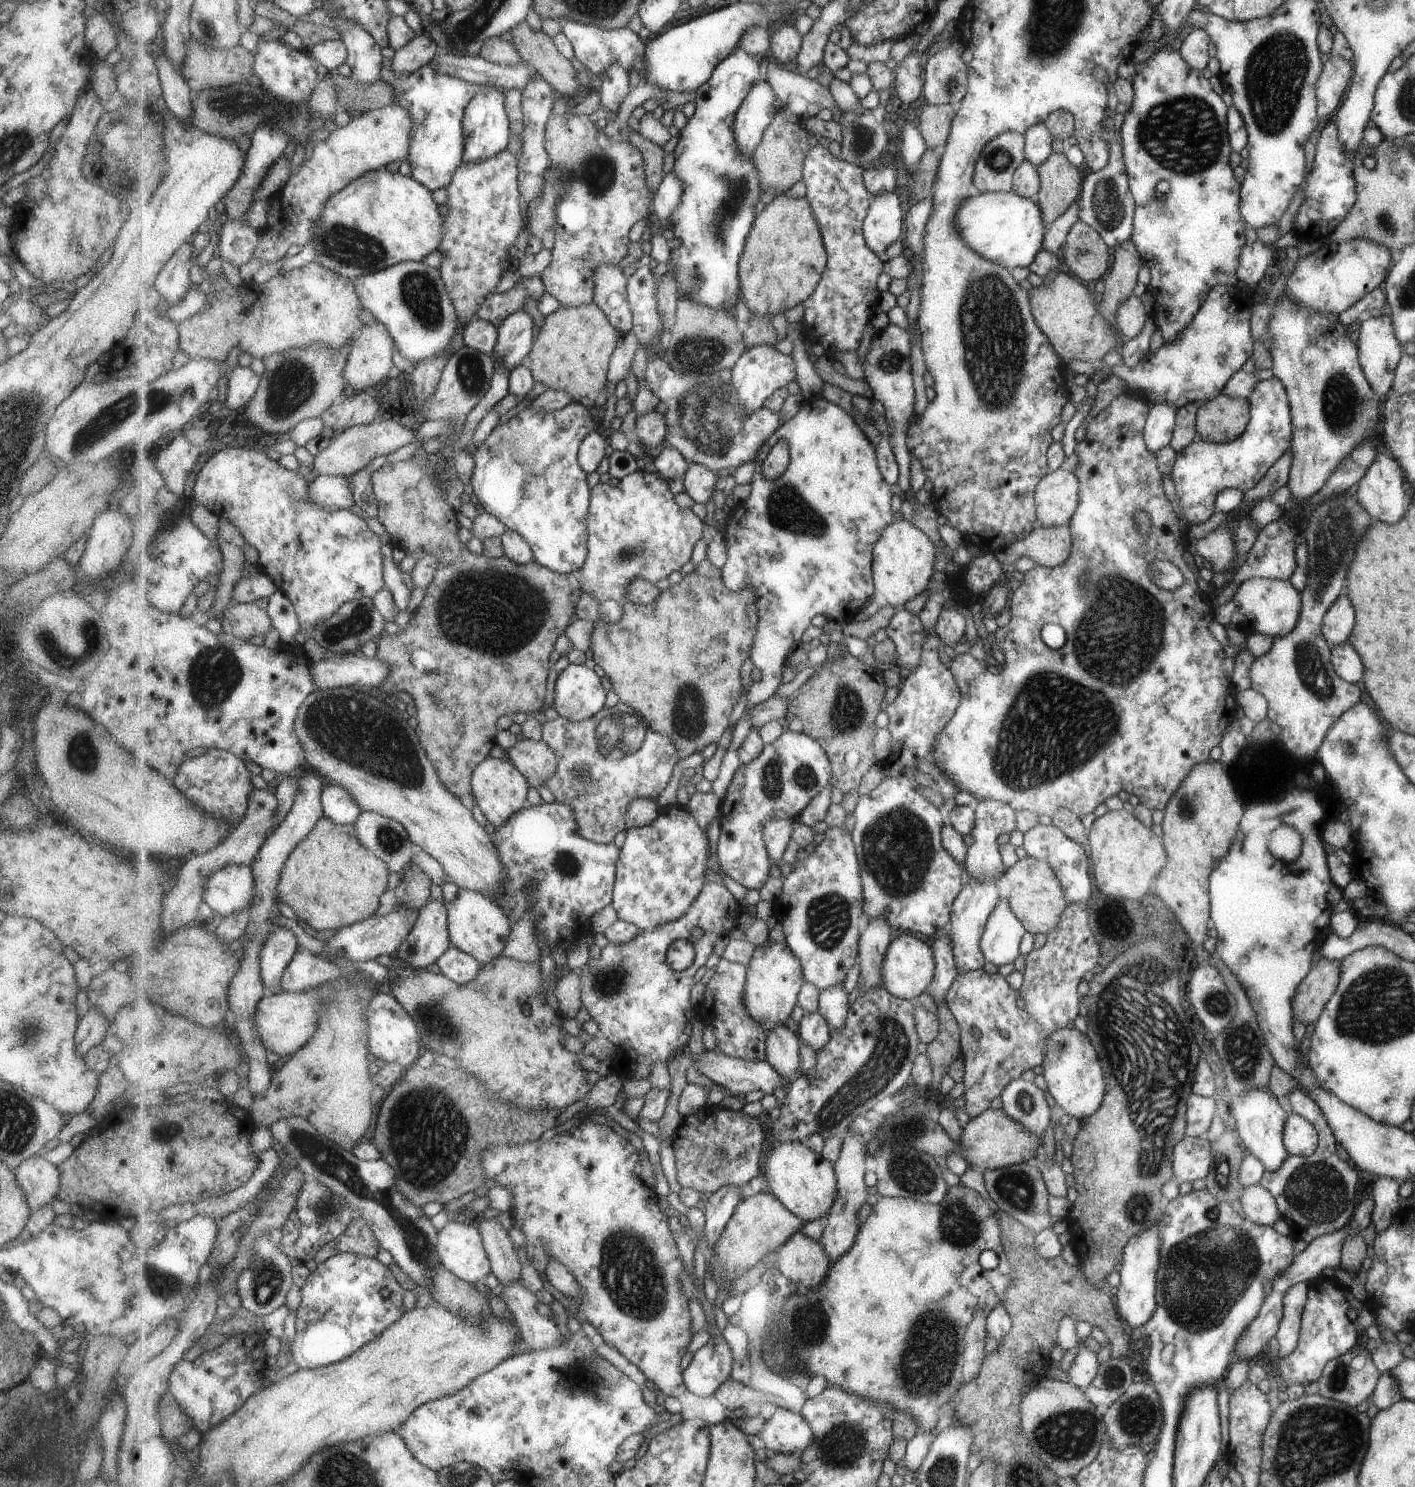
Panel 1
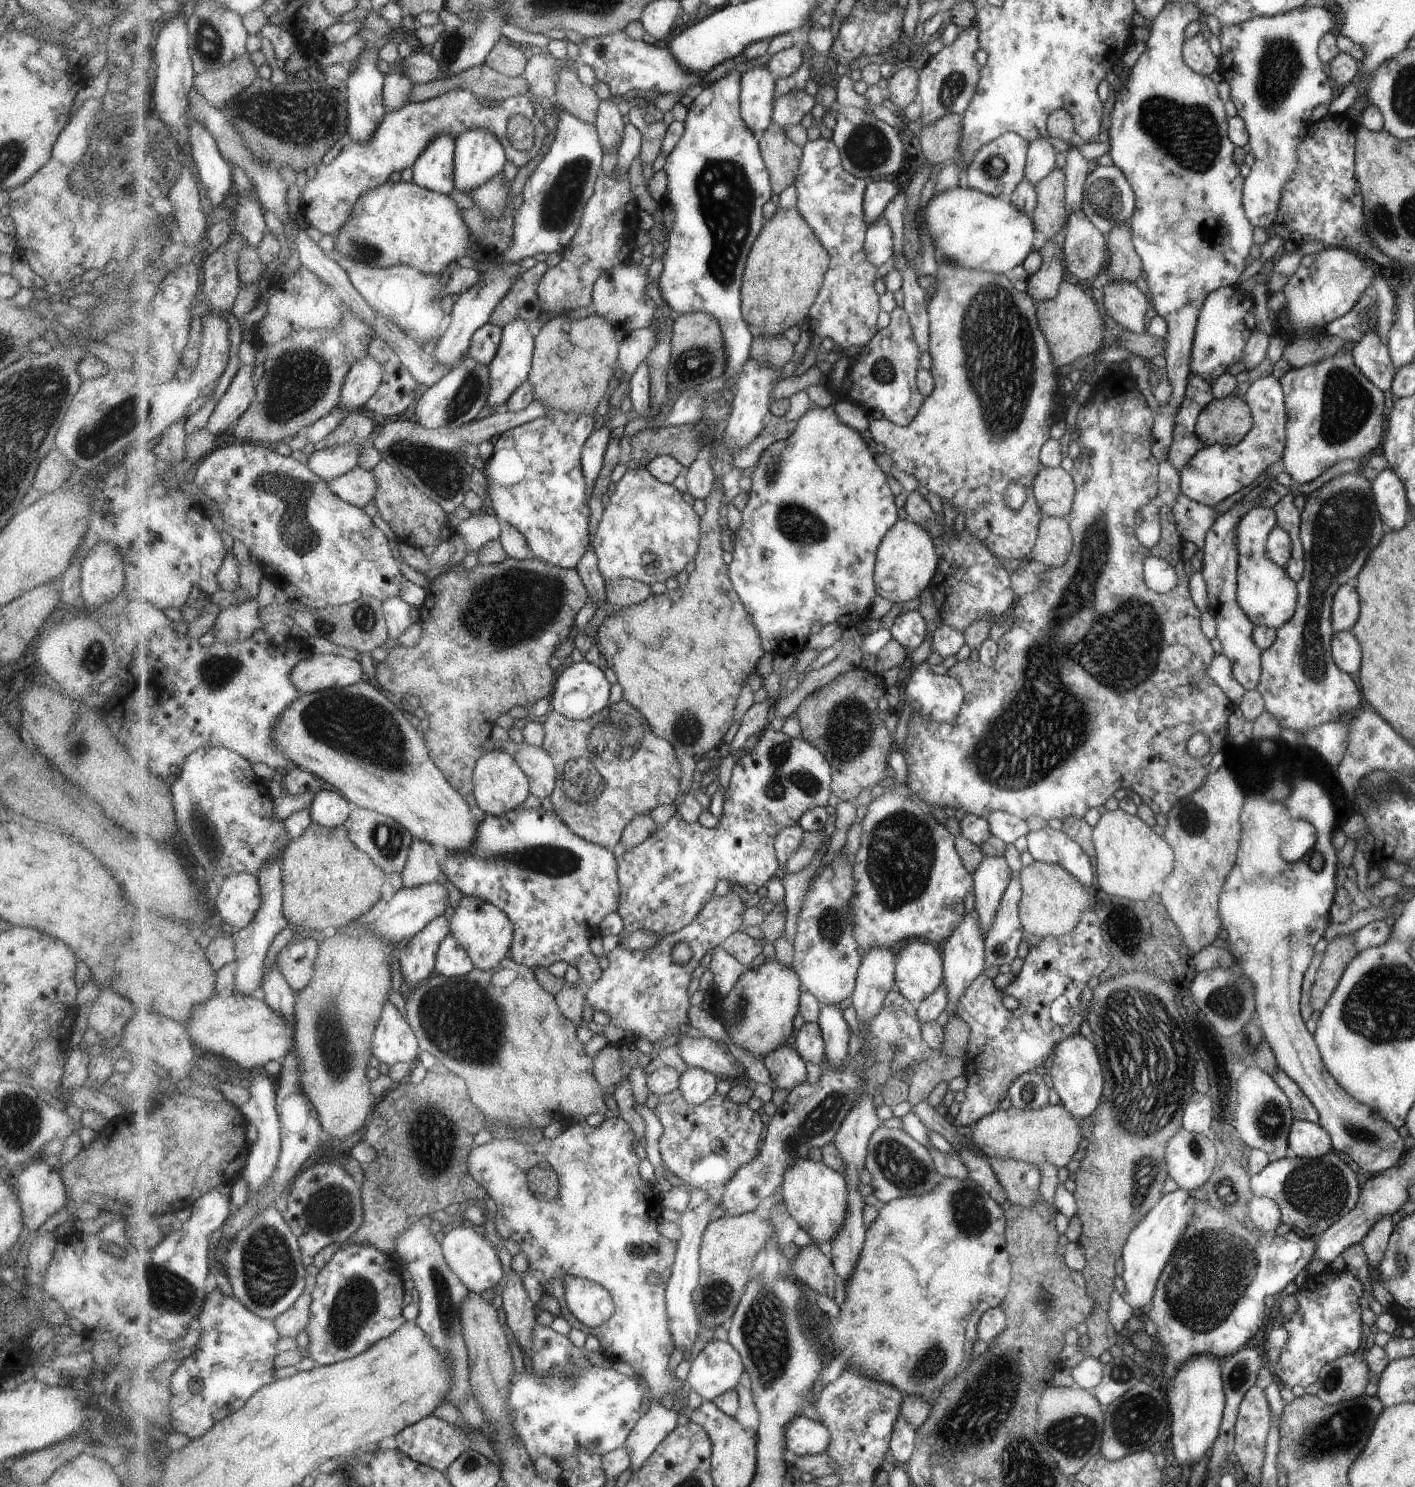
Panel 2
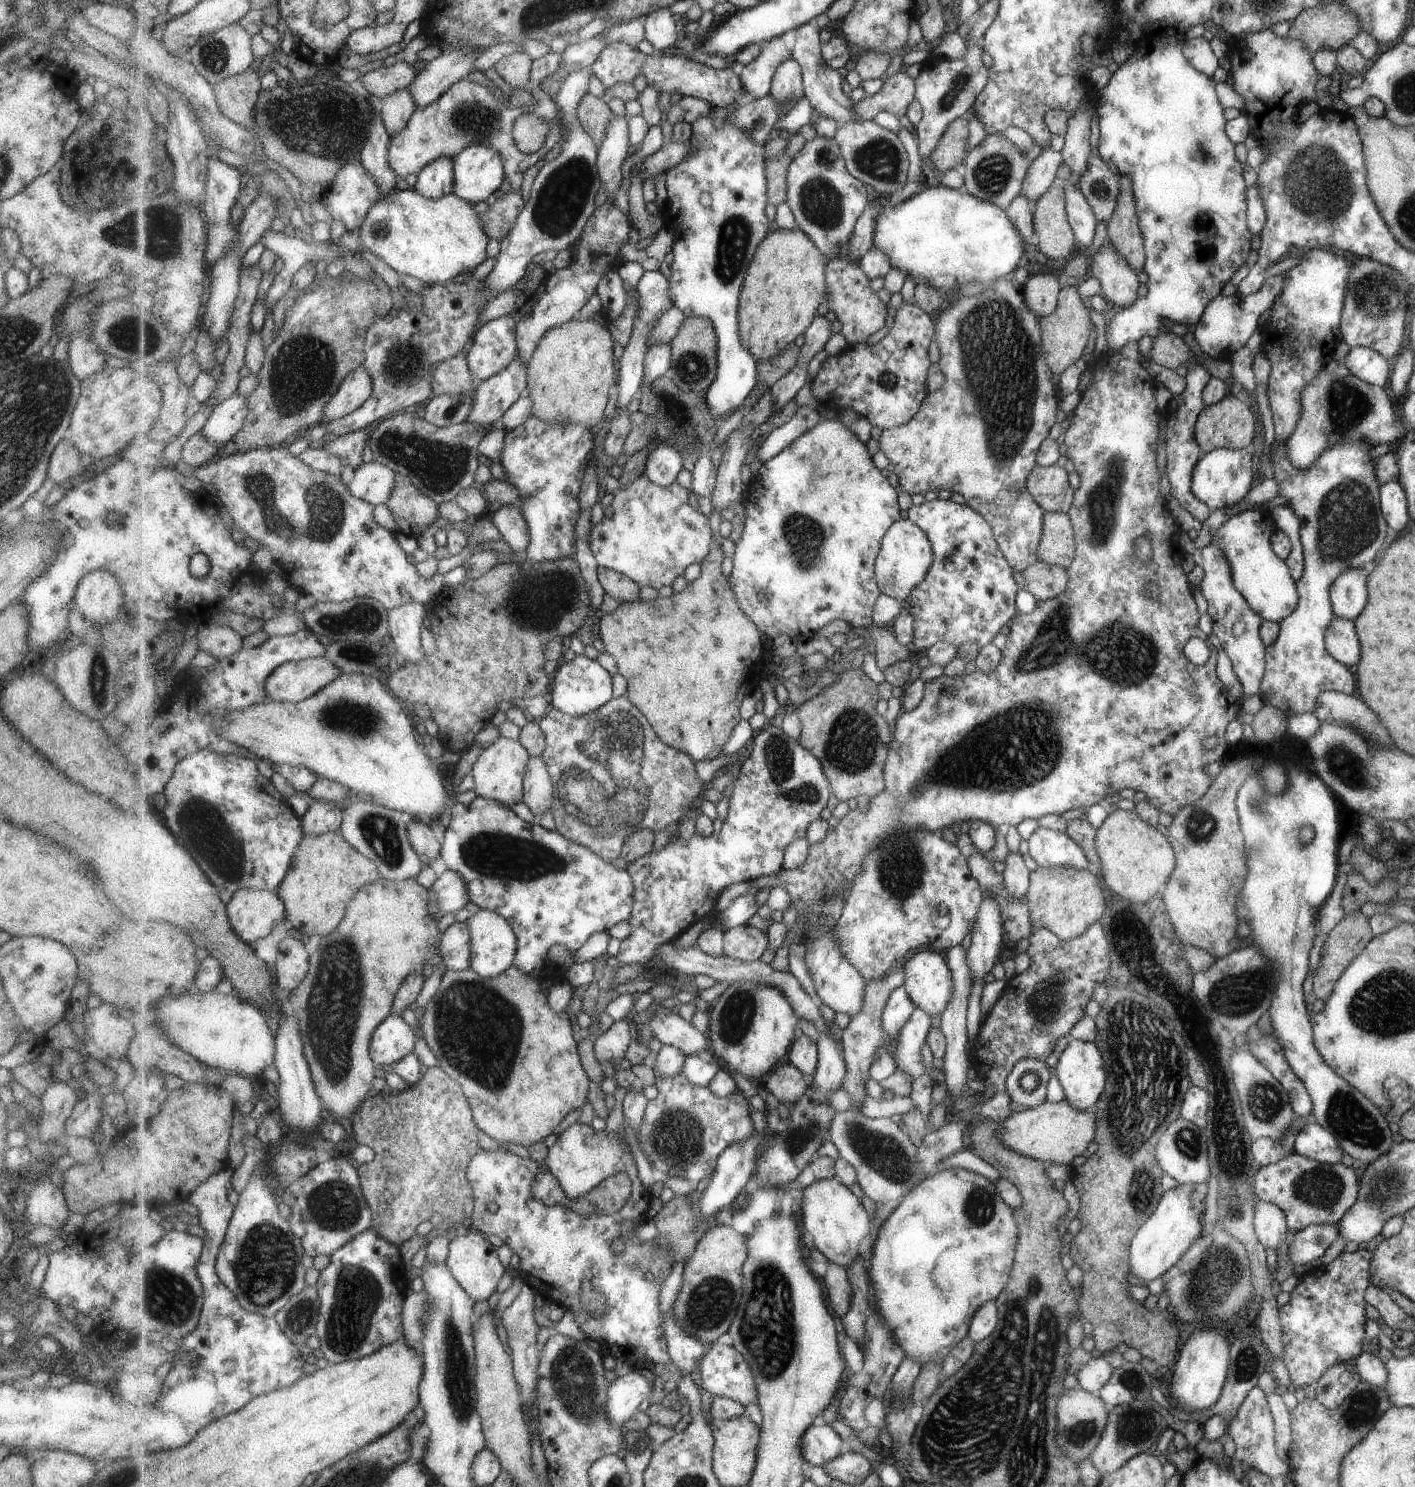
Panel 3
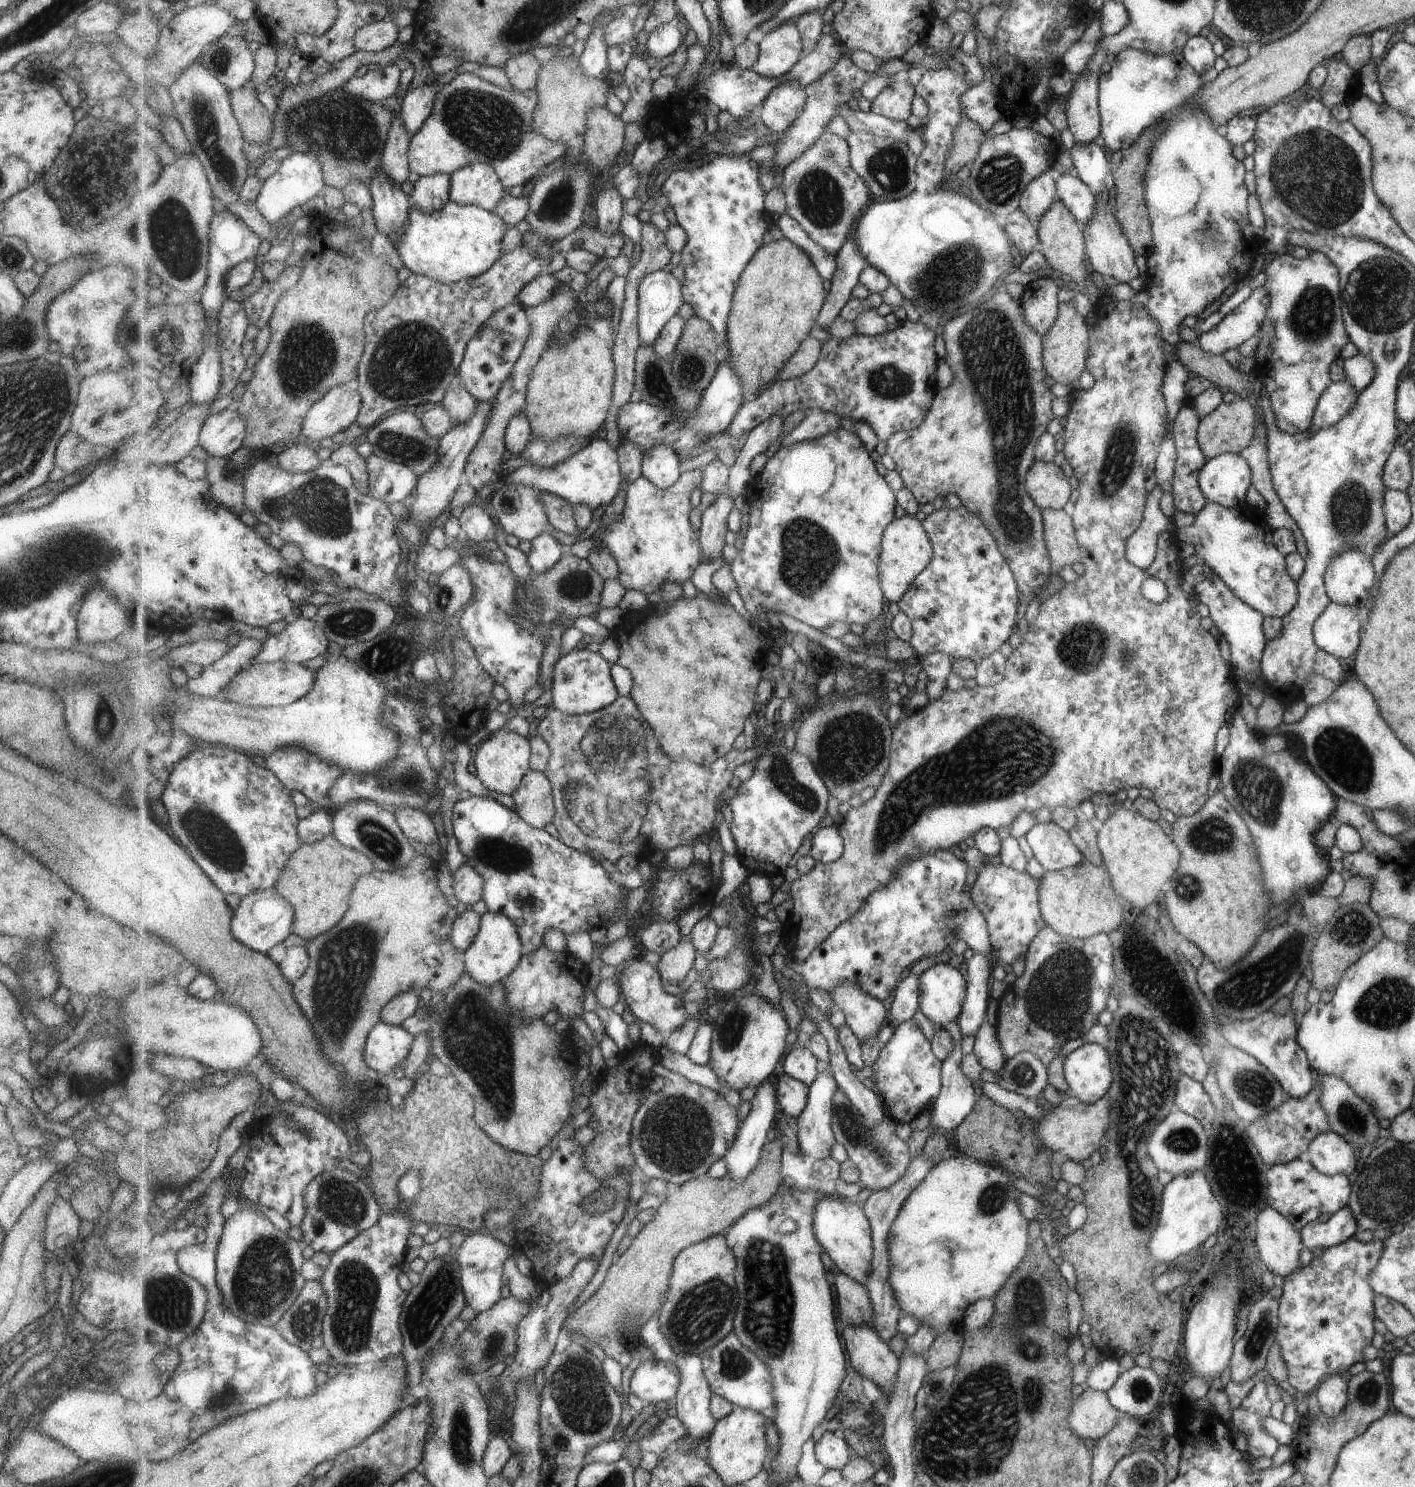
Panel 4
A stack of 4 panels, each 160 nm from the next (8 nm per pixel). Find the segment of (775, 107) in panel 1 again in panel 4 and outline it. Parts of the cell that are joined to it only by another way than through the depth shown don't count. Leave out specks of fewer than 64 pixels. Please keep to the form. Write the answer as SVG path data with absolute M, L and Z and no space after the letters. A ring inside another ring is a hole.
M793 19L768 32L759 45L760 59L751 70L769 78L789 72L803 57L804 38Z

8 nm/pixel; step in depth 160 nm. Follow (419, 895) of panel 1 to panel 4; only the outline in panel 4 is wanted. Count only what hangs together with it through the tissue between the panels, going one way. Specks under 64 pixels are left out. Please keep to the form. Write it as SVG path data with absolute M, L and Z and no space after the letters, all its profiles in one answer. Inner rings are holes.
M405 806L399 808L395 813L403 832L406 832L409 838L425 844L439 842L439 834L435 830L435 824L433 824L429 810L425 811Z

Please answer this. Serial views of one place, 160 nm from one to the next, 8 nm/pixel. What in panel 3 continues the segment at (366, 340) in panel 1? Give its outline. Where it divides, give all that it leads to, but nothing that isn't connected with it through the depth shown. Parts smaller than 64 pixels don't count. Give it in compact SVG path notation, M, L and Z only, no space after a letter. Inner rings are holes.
M364 365L353 371L339 388L338 393L328 402L324 410L324 424L343 418L355 412L374 394L373 377Z

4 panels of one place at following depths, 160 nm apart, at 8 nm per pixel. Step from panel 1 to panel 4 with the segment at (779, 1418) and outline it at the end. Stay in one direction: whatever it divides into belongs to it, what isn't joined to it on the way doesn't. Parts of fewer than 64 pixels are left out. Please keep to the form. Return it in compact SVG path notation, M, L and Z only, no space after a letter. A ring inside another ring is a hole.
M825 1432L816 1436L815 1455L827 1469L843 1470L853 1458L853 1451L839 1432Z

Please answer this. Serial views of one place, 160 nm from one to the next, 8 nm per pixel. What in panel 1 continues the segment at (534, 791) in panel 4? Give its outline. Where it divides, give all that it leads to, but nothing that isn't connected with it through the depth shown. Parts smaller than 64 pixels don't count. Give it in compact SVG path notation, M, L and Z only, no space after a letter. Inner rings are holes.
M524 738L508 750L508 756L528 777L531 787L546 786L558 769L556 752L543 740Z

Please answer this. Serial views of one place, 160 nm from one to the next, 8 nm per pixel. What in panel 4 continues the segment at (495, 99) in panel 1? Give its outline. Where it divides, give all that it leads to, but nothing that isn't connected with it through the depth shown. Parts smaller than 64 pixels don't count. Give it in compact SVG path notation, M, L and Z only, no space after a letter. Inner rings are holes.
M473 162L451 175L450 201L461 205L474 205L487 211L495 210L499 200L505 196L505 186L492 165Z

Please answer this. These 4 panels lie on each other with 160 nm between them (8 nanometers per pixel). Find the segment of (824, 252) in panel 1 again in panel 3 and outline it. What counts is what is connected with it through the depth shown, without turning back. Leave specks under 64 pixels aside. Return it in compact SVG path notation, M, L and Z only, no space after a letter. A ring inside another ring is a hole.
M799 226L793 230L778 228L769 233L760 244L744 282L738 314L742 343L754 354L758 362L768 361L785 352L799 336L807 332L816 319L817 308L825 300L829 261L812 237Z

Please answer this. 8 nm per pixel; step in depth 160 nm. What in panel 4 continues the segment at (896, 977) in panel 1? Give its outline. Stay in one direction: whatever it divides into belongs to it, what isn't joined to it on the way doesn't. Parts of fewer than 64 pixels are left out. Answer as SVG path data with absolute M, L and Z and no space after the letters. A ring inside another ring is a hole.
M937 963L920 975L920 1010L933 1024L945 1027L962 1011L966 986L961 968Z

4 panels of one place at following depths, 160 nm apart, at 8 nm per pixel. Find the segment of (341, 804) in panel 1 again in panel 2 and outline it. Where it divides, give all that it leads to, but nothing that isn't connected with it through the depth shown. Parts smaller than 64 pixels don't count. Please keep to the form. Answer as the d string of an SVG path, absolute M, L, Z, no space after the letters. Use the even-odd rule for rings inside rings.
M323 788L310 806L313 823L329 828L340 827L352 815L355 806L339 790Z

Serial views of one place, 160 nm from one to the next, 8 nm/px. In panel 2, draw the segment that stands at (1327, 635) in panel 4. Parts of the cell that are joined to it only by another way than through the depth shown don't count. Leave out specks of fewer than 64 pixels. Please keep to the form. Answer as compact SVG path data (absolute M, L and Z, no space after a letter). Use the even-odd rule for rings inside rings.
M1350 630L1335 631L1331 640L1332 659L1347 674L1355 674L1360 667L1360 646Z

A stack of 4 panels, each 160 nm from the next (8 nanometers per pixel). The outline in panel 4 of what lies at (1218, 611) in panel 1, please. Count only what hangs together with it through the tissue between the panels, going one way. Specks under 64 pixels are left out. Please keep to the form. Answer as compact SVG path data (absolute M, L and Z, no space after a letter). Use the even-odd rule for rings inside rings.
M1205 503L1187 526L1174 528L1175 536L1191 544L1206 571L1215 573L1233 593L1264 617L1285 616L1296 606L1296 581L1289 576L1284 556L1273 544L1272 531L1263 510L1237 505L1227 508Z

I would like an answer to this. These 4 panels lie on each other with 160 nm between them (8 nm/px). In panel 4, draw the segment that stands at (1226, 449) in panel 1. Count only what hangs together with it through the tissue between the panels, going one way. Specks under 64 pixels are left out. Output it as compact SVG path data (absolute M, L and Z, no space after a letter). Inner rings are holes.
M1223 453L1205 461L1199 469L1197 484L1207 503L1217 503L1227 508L1242 506L1246 489L1251 484L1251 466L1239 454Z

